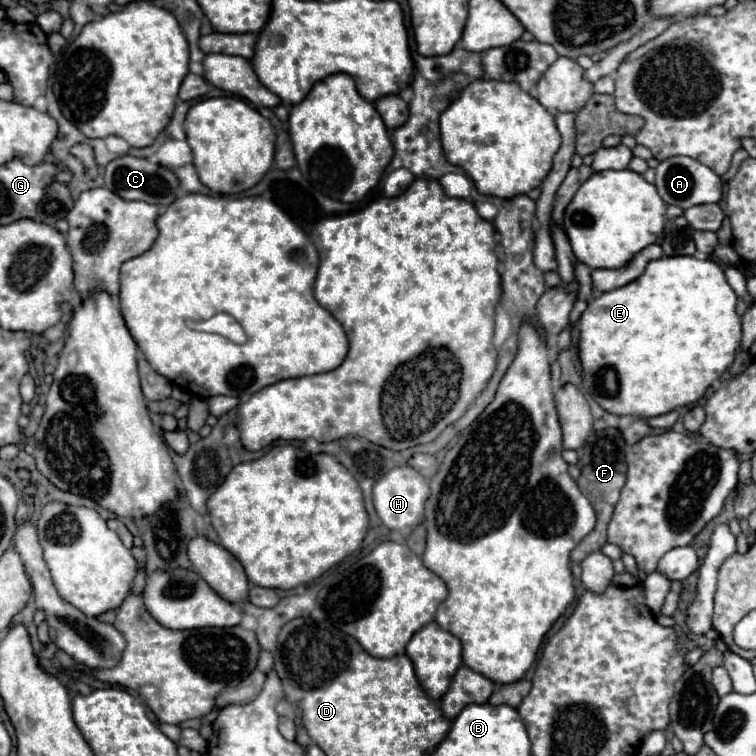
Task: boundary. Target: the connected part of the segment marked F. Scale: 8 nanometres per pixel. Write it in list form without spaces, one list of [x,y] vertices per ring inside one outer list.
[[[603,429],[603,431],[595,431],[585,449],[583,449],[583,457],[585,463],[583,463],[583,469],[581,469],[581,475],[577,479],[577,485],[579,489],[587,495],[587,499],[591,501],[595,513],[597,513],[597,525],[595,529],[571,551],[571,561],[573,563],[581,563],[589,553],[595,553],[599,551],[605,543],[607,543],[607,525],[613,517],[613,511],[615,511],[615,505],[619,501],[619,491],[623,489],[625,485],[625,471],[627,471],[627,463],[625,463],[625,449],[627,449],[627,443],[621,435],[619,429]]]

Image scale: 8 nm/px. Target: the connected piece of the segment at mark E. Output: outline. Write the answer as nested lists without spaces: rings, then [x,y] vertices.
[[[685,255],[661,257],[661,259],[651,261],[639,279],[631,281],[629,285],[601,293],[595,299],[591,299],[587,309],[583,311],[583,315],[579,319],[579,345],[577,347],[579,347],[581,369],[583,369],[583,381],[585,381],[585,387],[589,389],[589,395],[605,411],[609,411],[613,415],[633,415],[633,417],[641,417],[641,419],[665,415],[677,407],[697,403],[705,395],[705,391],[729,369],[729,365],[733,363],[733,359],[737,355],[739,341],[741,341],[741,317],[737,315],[735,305],[737,305],[737,295],[731,289],[731,285],[727,283],[723,269],[715,261],[709,261],[709,259],[701,261],[697,257],[685,257]]]

